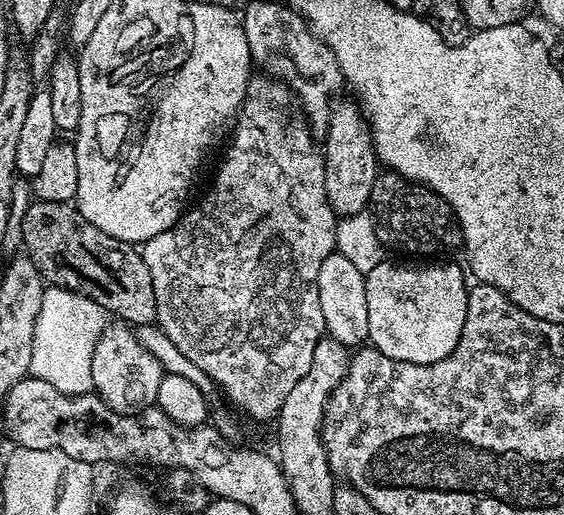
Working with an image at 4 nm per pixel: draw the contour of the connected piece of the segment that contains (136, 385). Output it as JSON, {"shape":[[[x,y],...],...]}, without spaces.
{"shape":[[[112,320],[104,324],[101,335],[97,339],[97,347],[93,347],[93,383],[94,392],[110,409],[116,409],[118,413],[137,413],[141,409],[154,406],[158,399],[158,388],[164,376],[161,363],[145,351],[140,343],[136,330],[132,326],[118,320]]]}

